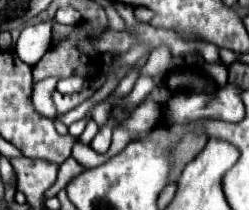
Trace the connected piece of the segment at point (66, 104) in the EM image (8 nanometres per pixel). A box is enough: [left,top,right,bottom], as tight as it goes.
[54,88,94,116]

